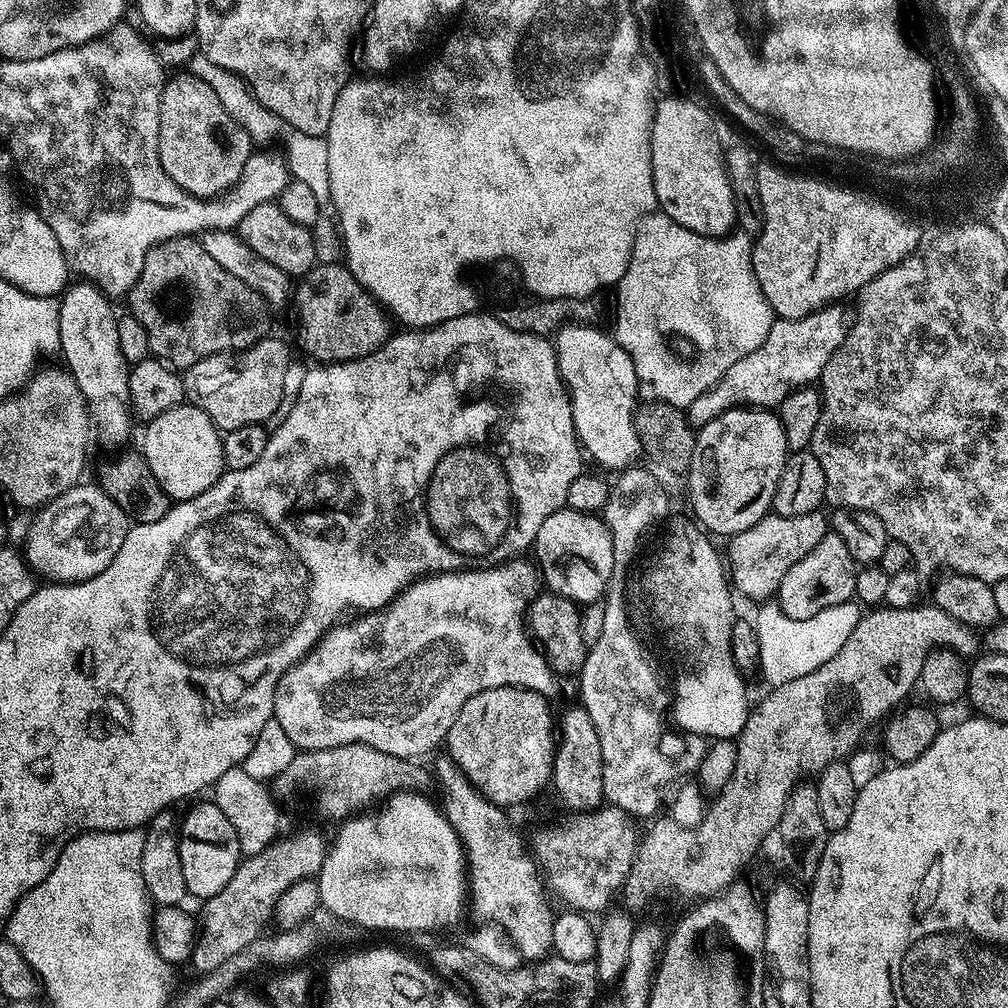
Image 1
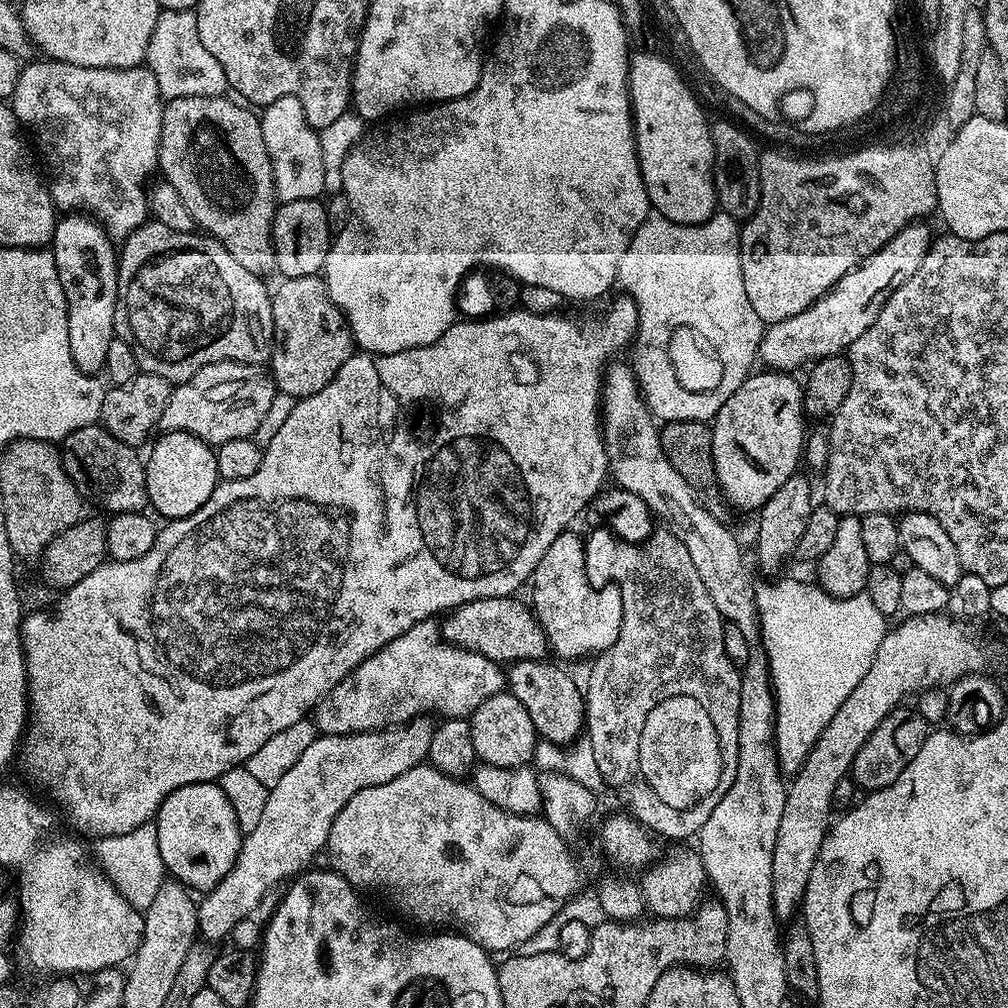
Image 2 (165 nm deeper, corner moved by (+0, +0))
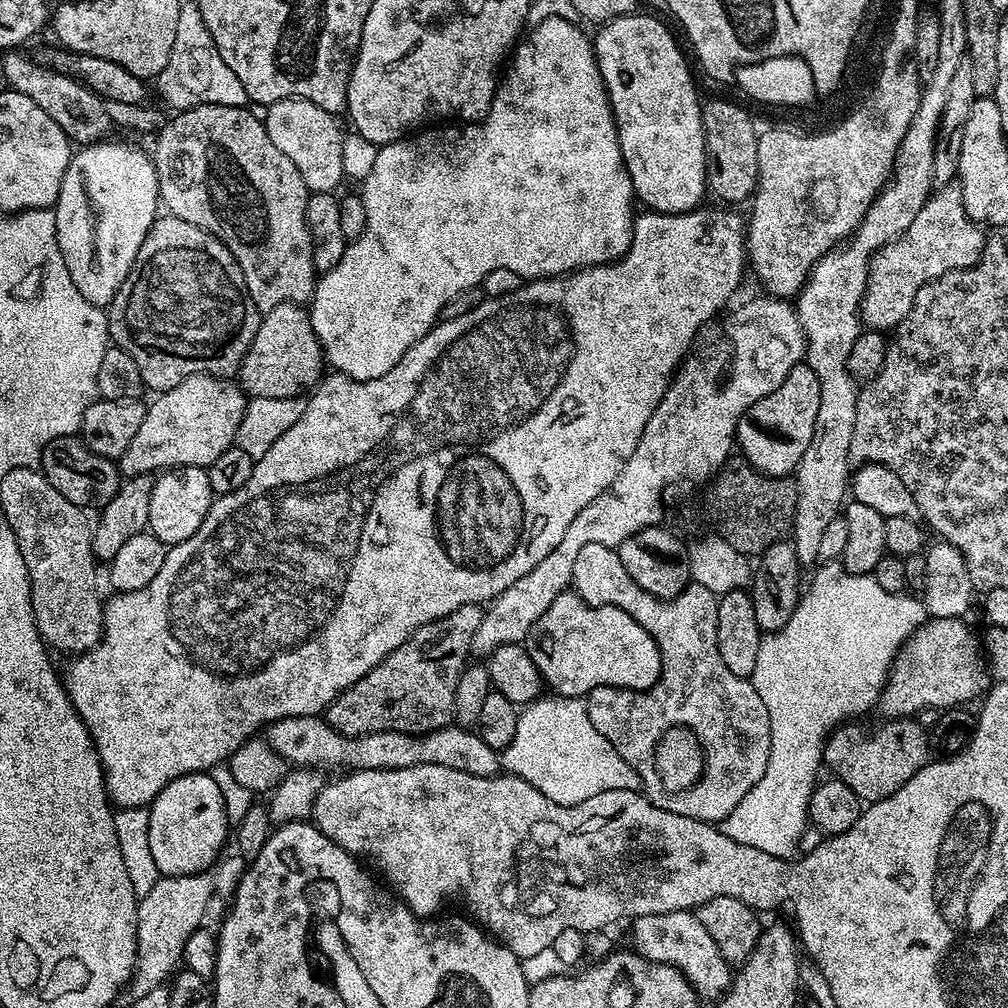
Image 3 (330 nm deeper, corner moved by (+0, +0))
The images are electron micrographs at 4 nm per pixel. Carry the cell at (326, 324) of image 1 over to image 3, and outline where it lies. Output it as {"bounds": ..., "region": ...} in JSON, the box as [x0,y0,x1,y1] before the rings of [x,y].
{"bounds":[238,304,326,397],"region":[[[279,304],[274,306],[274,310],[261,315],[258,334],[254,334],[254,342],[247,354],[244,355],[244,361],[241,362],[238,369],[238,383],[249,397],[303,397],[309,390],[315,389],[325,375],[325,372],[326,361],[324,351],[321,350],[318,338],[312,329],[311,315],[299,304]]]}

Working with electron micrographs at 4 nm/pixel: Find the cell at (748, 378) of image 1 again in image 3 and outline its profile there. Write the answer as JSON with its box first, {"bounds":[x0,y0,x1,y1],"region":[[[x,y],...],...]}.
{"bounds":[860,183,986,330],"region":[[[960,183],[939,185],[907,230],[872,255],[868,263],[868,289],[860,304],[861,321],[872,330],[896,329],[910,314],[910,306],[914,306],[914,298],[923,284],[950,270],[962,270],[979,262],[986,243],[984,232],[966,214]]]}

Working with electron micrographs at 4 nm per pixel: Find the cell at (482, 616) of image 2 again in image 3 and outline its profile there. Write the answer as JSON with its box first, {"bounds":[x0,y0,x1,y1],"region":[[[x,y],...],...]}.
{"bounds":[326,604,483,738],"region":[[[463,604],[441,620],[432,620],[419,628],[410,639],[402,642],[402,646],[398,646],[398,650],[378,662],[374,670],[337,696],[326,710],[326,723],[333,732],[357,738],[371,732],[424,736],[427,732],[449,727],[454,712],[446,702],[451,701],[456,686],[450,682],[450,676],[448,680],[448,664],[463,665],[469,659],[474,630],[478,630],[478,622],[483,616],[481,605]]]}

